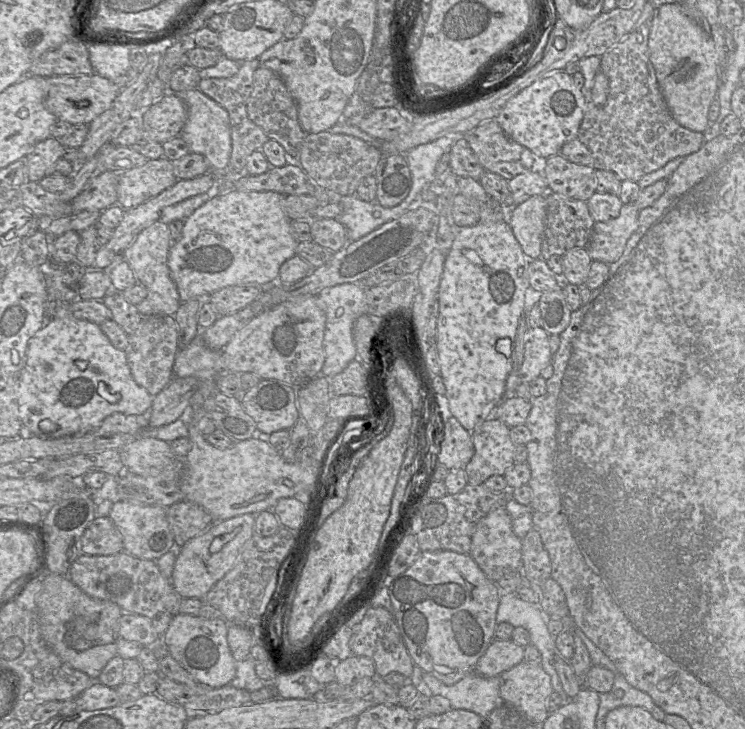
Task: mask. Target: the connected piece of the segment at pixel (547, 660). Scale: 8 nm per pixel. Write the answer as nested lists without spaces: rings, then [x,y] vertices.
[[[502,593],[496,613],[496,623],[500,622],[508,622],[514,627],[524,627],[529,632],[530,644],[541,653],[541,666],[551,678],[552,689],[560,695],[562,705],[568,703],[570,698],[564,692],[555,668],[555,654],[558,650],[554,636],[548,630],[547,617],[540,604],[526,602],[516,593]]]

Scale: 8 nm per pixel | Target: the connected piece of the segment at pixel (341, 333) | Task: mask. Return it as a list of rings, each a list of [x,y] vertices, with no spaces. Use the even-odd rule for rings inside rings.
[[[344,283],[325,288],[317,296],[323,302],[326,312],[326,327],[324,332],[323,349],[325,361],[321,374],[332,378],[342,372],[347,365],[356,358],[357,351],[352,335],[354,321],[363,314],[367,314],[365,288],[359,283]]]

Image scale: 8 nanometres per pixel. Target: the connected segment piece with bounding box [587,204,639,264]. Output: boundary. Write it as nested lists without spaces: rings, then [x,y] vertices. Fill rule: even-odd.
[[[623,204],[618,217],[594,223],[587,251],[593,261],[606,264],[617,261],[636,230],[639,210],[634,204]]]

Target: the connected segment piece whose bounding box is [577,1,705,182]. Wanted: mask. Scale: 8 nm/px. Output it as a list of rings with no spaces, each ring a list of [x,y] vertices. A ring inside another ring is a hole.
[[[647,1],[633,30],[620,42],[607,50],[600,60],[600,71],[609,81],[609,93],[603,106],[587,100],[577,138],[591,152],[593,168],[613,172],[622,182],[638,182],[643,176],[663,167],[677,157],[697,152],[703,145],[701,132],[693,132],[679,125],[672,117],[657,83],[654,67],[649,59],[648,37],[656,10],[664,1]]]

